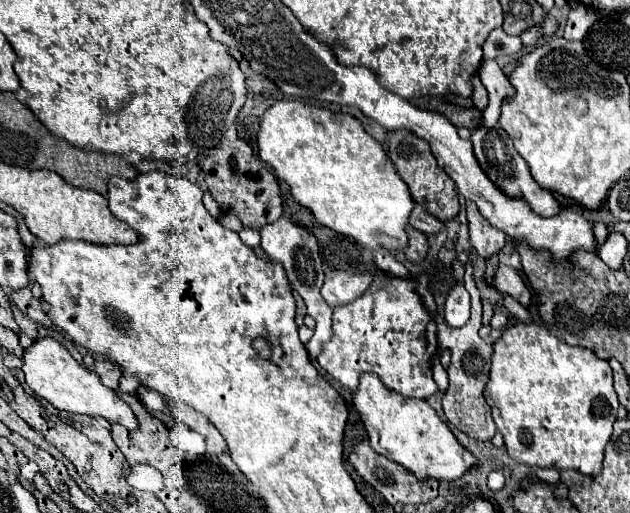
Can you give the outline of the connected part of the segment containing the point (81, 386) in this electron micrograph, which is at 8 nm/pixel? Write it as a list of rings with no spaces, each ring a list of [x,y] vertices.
[[[45,337],[35,341],[29,349],[25,349],[23,355],[23,373],[27,385],[33,389],[33,393],[45,401],[49,401],[55,409],[59,411],[71,411],[71,413],[83,413],[83,415],[93,415],[93,417],[103,417],[111,423],[121,423],[129,429],[137,427],[137,419],[129,405],[121,401],[115,391],[105,387],[99,379],[97,373],[87,371],[81,367],[71,353],[61,347],[55,339]]]

